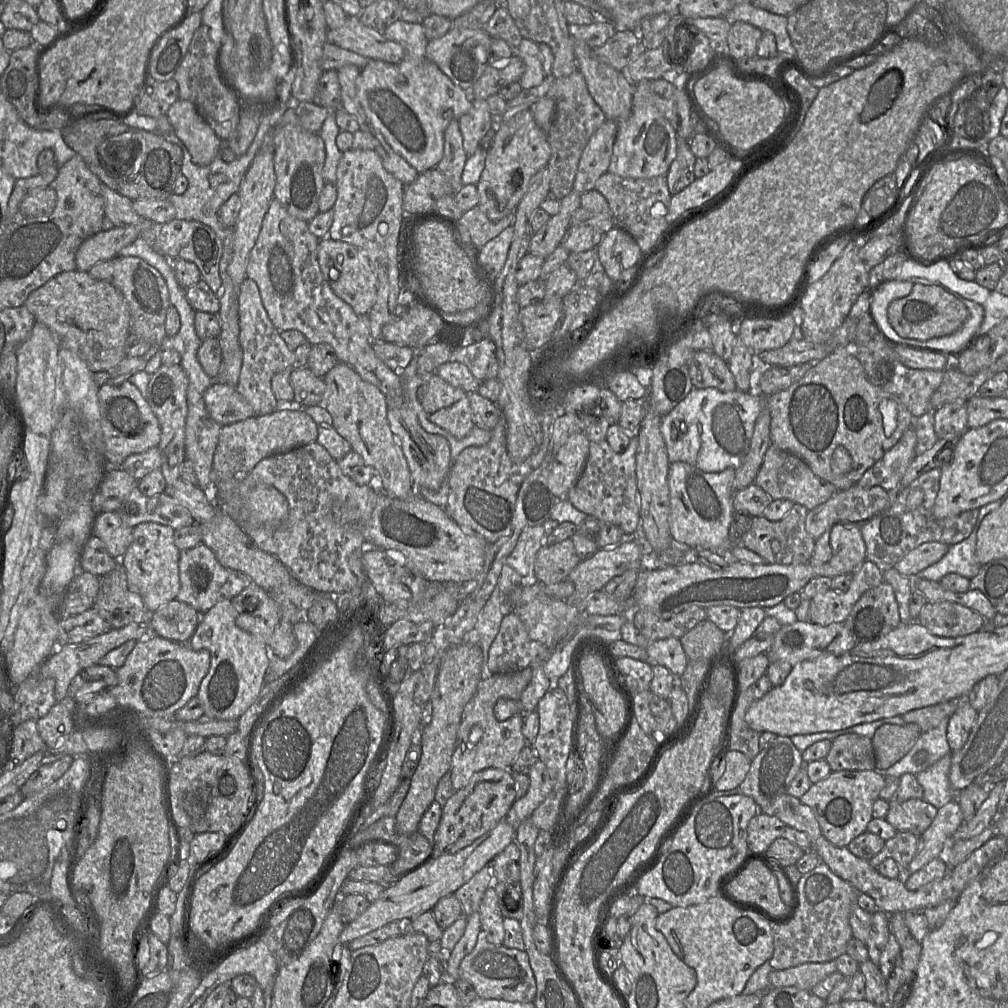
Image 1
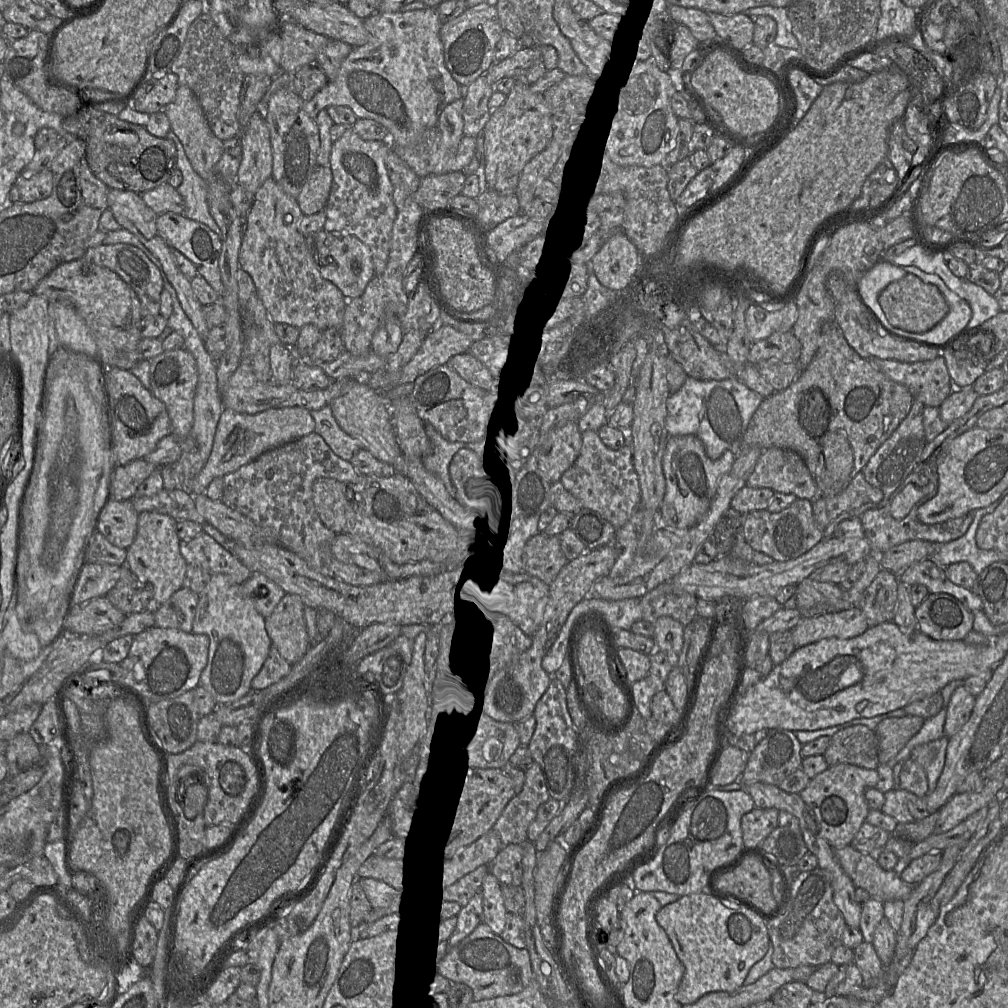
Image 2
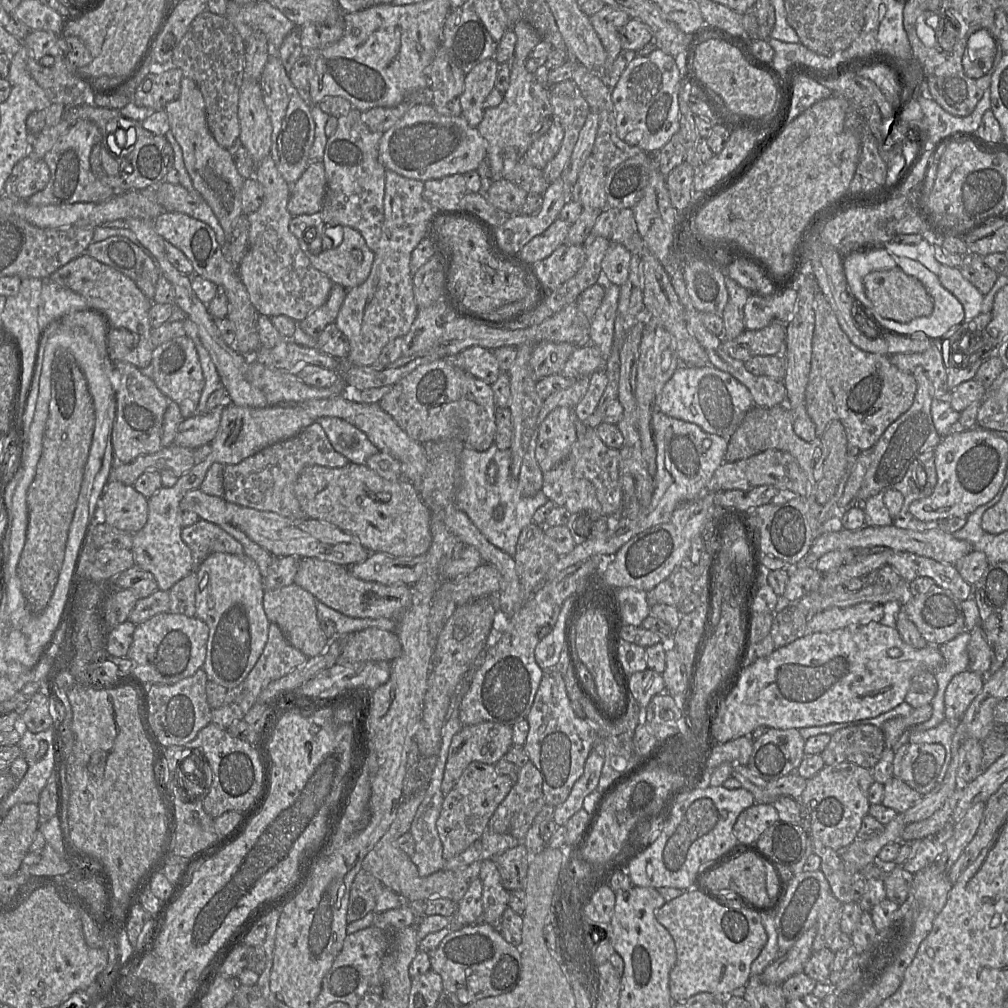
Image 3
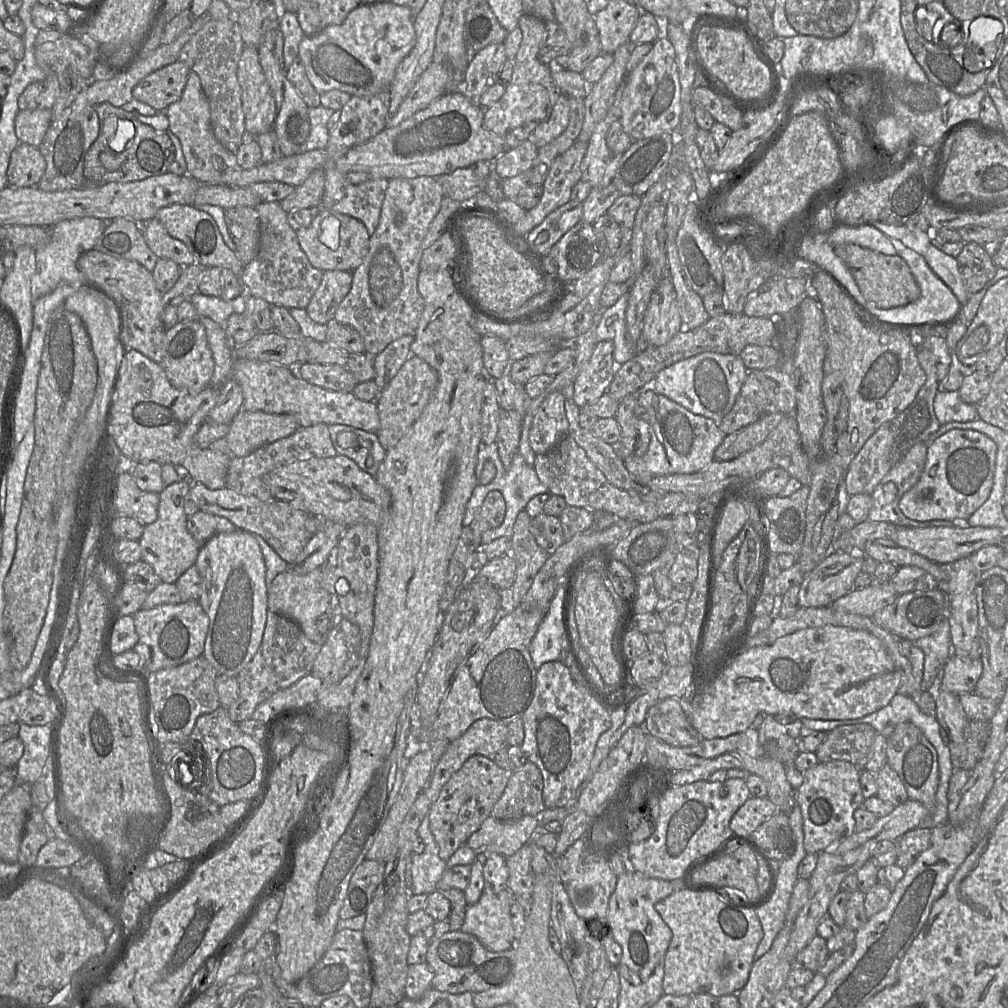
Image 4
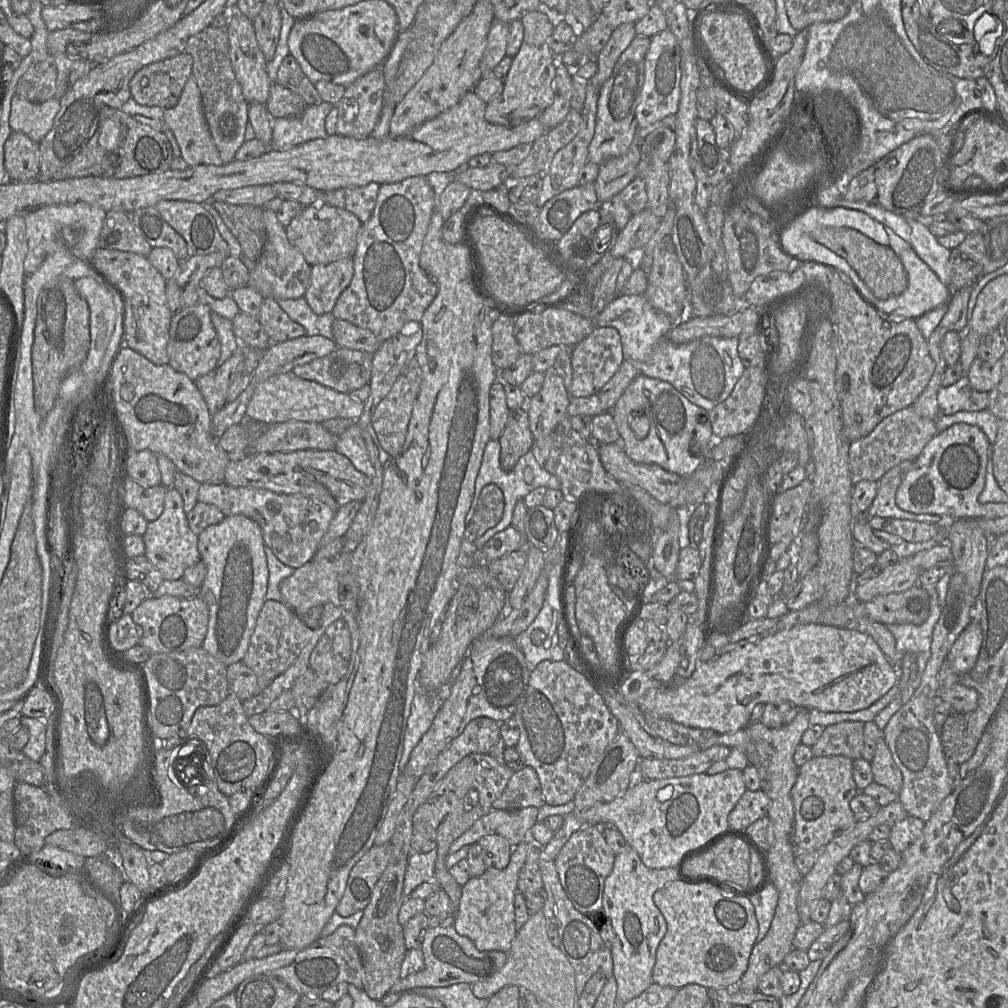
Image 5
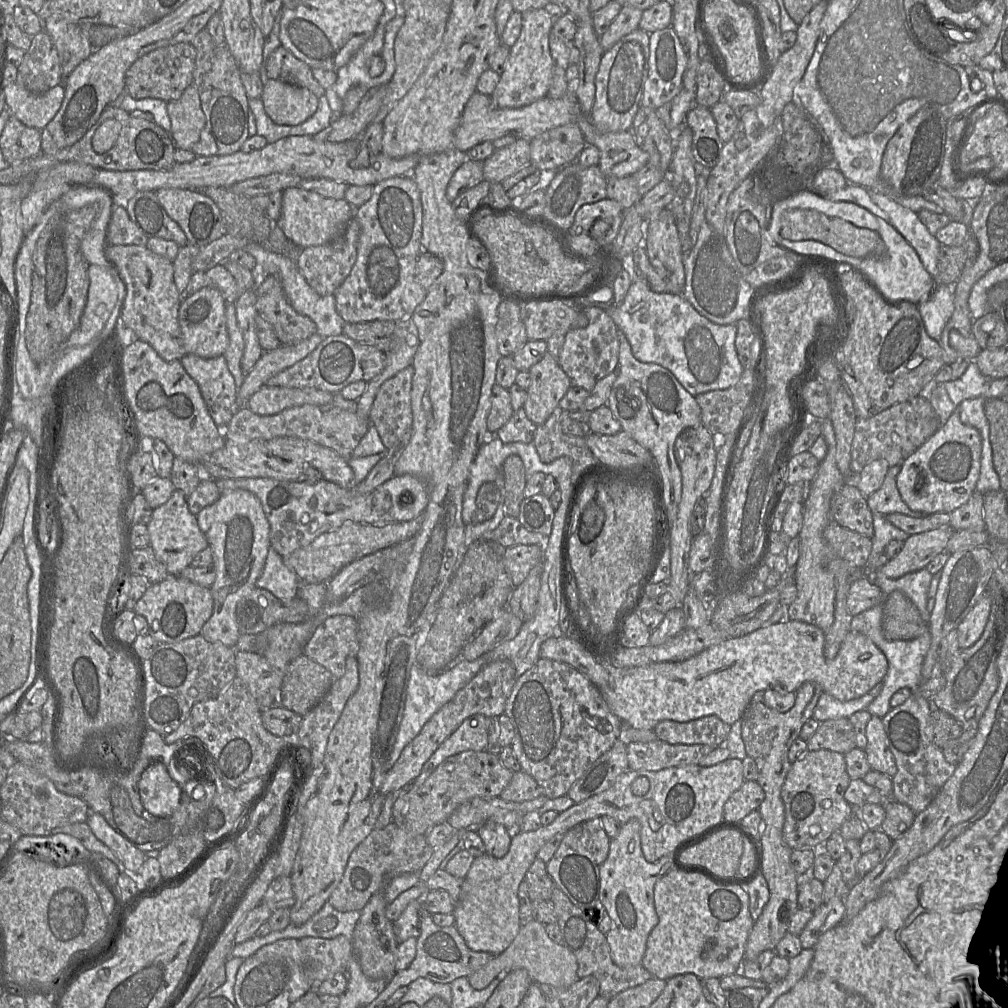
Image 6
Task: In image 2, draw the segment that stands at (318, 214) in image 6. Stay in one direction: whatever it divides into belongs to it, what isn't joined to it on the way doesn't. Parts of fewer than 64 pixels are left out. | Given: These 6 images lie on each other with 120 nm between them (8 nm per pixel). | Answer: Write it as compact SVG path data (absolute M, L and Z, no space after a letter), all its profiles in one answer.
M324 229L308 234L306 243L321 276L336 285L346 299L361 296L370 280L375 276L370 248L356 236L343 236L340 232L327 232Z

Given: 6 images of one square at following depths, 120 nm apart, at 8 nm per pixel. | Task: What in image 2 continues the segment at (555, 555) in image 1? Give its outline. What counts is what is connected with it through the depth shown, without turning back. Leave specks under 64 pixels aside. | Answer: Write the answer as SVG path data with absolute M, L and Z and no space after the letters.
M538 531L529 539L524 553L524 568L548 585L568 561L561 550L558 536Z

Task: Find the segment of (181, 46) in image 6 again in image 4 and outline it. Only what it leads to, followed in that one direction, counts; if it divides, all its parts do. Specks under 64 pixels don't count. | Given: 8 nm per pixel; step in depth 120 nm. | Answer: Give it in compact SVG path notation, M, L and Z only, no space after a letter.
M180 60L153 71L144 77L132 91L133 98L145 103L158 112L165 112L167 107L180 99L184 91L190 68Z

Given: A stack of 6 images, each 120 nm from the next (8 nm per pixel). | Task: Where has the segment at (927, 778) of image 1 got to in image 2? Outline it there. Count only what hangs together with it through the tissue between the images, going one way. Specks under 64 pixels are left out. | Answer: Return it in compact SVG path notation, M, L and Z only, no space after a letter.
M944 735L927 744L916 746L911 753L911 758L923 765L926 770L928 793L935 790L942 774L946 762L948 744L949 737Z

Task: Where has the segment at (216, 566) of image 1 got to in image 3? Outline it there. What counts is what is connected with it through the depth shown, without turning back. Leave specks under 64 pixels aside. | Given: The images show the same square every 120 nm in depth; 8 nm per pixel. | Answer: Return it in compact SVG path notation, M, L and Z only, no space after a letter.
M199 519L191 526L184 527L181 537L191 550L194 571L197 571L201 563L213 553L244 554L240 542L220 526L203 519Z

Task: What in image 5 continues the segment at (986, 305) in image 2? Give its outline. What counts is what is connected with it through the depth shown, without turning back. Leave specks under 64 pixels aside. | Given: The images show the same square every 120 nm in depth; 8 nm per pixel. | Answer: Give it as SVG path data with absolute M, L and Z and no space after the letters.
M905 217L911 228L910 245L920 259L935 273L939 281L949 288L948 261L950 250L941 246L929 229L911 217Z

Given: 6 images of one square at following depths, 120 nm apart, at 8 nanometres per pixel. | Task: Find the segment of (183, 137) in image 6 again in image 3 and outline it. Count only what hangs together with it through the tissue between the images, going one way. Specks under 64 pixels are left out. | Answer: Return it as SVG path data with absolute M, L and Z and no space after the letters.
M183 76L178 99L168 103L163 110L168 116L170 131L181 146L193 186L212 209L229 243L234 222L243 214L241 190L245 179L237 171L232 154L221 147L210 133L204 98L196 82Z

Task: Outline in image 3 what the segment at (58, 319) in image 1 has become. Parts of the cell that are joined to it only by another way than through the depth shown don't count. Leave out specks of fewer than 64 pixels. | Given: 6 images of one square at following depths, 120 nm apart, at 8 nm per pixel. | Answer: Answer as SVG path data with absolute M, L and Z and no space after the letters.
M84 253L57 269L50 280L81 295L89 308L105 319L107 324L107 350L113 362L128 362L139 369L150 366L154 347L150 341L152 326L149 310L153 304L135 282Z

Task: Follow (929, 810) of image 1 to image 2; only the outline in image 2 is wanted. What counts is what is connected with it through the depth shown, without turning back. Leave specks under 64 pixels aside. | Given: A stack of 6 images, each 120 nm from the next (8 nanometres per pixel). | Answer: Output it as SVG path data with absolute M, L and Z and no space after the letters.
M893 788L884 795L885 803L881 810L898 823L916 822L931 814L927 810L925 796L898 788Z

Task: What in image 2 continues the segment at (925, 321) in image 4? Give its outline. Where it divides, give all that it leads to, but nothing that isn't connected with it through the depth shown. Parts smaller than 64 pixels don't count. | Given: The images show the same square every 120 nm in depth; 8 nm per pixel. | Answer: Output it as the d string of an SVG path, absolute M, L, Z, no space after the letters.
M902 266L907 273L919 277L926 283L937 286L945 297L949 306L948 314L931 330L924 333L912 333L891 325L893 333L899 337L912 339L925 344L944 347L951 340L959 339L967 331L968 323L972 317L972 310L968 302L953 292L936 274L926 273L916 266Z

